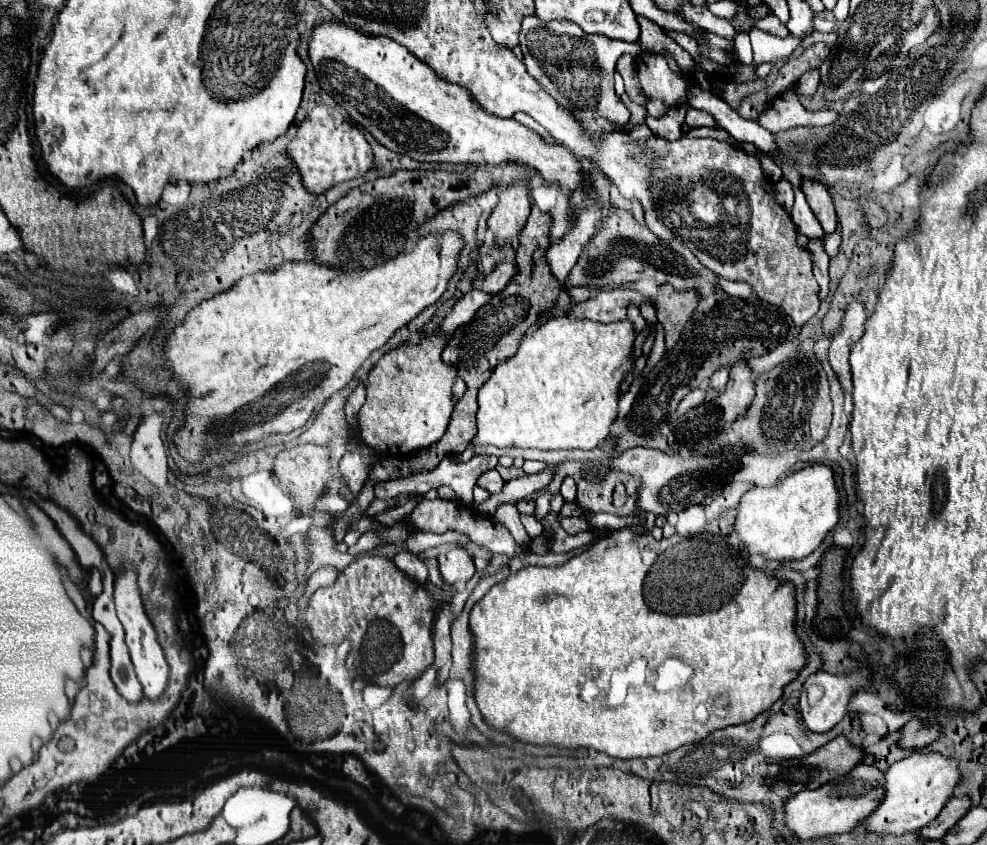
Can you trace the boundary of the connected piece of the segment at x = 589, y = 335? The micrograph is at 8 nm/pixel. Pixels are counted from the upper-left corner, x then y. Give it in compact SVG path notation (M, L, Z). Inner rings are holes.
M561 316L533 330L521 340L513 358L493 368L491 378L479 390L477 436L461 452L461 462L469 462L481 444L537 450L597 448L611 434L619 382L625 372L633 370L633 340L629 320L599 324Z

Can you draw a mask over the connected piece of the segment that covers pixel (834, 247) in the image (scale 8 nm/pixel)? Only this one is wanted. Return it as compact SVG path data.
M838 223L837 230L835 230L833 234L826 236L824 248L830 259L832 259L839 251L841 244L841 231L841 225Z

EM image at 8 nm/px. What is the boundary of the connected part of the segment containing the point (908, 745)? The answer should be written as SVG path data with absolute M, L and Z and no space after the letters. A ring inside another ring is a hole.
M911 720L909 724L903 726L901 730L901 740L899 746L903 750L919 750L925 748L927 744L931 744L935 738L939 736L939 728L937 726L927 726L927 722L921 720Z

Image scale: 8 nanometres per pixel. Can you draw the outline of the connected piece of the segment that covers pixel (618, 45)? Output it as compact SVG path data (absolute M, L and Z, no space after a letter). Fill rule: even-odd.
M527 16L519 34L519 46L527 72L563 108L579 116L589 134L599 130L613 130L613 124L625 124L629 120L627 108L615 96L613 74L619 56L639 54L639 44L627 44L623 40L611 40L607 36L585 34L575 22L569 20L545 22L537 16Z

